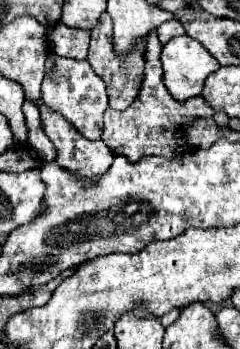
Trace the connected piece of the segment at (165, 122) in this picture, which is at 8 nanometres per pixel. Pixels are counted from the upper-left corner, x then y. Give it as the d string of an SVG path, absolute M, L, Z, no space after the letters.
M156 30L148 34L146 42L146 68L144 68L144 82L140 88L140 94L136 100L122 112L108 108L104 114L104 142L114 152L120 154L132 162L142 160L144 156L166 156L176 158L184 150L188 150L188 144L182 142L182 126L190 118L210 118L214 116L214 108L208 106L208 102L202 96L194 96L188 102L176 102L164 82L162 82L162 64L160 64L160 50L162 44L158 42Z

